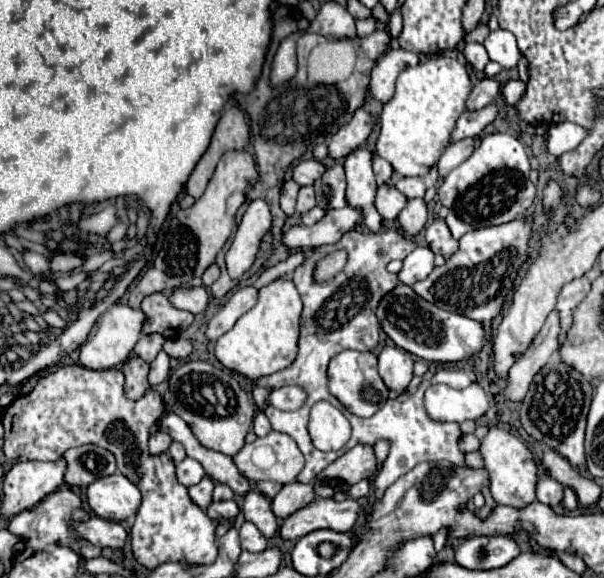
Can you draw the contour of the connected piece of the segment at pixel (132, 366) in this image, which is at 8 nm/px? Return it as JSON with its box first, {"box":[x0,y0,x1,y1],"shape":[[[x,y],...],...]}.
{"box":[121,356,151,400],"shape":[[[131,356],[123,366],[121,372],[125,374],[125,396],[127,400],[139,400],[151,386],[147,382],[149,364],[137,356]]]}

